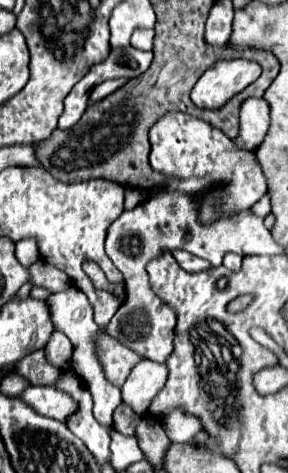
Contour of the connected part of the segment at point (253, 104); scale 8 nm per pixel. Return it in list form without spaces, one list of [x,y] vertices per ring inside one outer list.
[[[247,98],[241,104],[241,134],[235,138],[235,144],[245,150],[257,148],[271,122],[271,110],[263,98]]]

